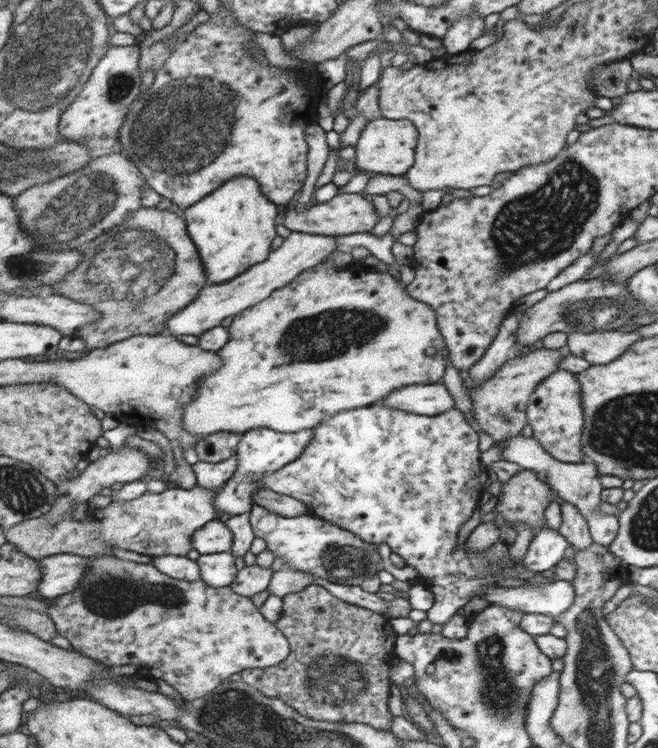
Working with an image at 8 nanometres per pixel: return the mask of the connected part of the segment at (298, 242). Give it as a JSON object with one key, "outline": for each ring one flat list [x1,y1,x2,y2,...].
{"outline":[[292,231,284,239,282,245,272,252,269,259,252,266,232,281,223,284,208,284,195,301,167,319,168,334,175,336,192,334,200,337,204,332,223,324,225,318,235,317,240,312,263,303,265,299,268,299,280,288,293,283,302,272,316,267,323,260,329,260,331,254,337,252,338,245,336,244,336,236,321,236]]}

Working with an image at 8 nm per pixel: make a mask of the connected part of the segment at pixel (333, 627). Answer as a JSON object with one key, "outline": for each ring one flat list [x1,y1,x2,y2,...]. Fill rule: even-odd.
{"outline":[[318,585,285,596,283,601,285,608,277,626,288,637,291,654,277,666,246,668,240,673,242,682,252,684,265,696,284,700,307,718,333,723,368,724,377,730,387,731,391,722,391,714,387,710,390,678,385,674,389,670,387,662,393,656,393,640,397,635,387,619,383,618,383,614,373,614,373,608,369,612,363,608,355,610,354,605,334,598]]}

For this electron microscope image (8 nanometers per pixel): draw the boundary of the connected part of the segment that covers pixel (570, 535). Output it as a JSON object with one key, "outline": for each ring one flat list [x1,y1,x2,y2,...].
{"outline":[[560,502,561,524,556,532,561,534,577,550,584,549,591,544,591,538,588,532,587,522,575,506,569,502]]}

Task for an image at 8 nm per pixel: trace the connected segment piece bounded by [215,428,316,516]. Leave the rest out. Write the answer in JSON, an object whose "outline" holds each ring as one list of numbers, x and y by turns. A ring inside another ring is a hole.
{"outline":[[256,428,243,434,236,451,237,473,232,476,215,499,217,510,227,512,230,516,249,513,251,506,253,506,253,494,263,490,263,487,261,487,263,475,279,472,287,464,297,461,315,436,315,429,284,433,272,428]]}

